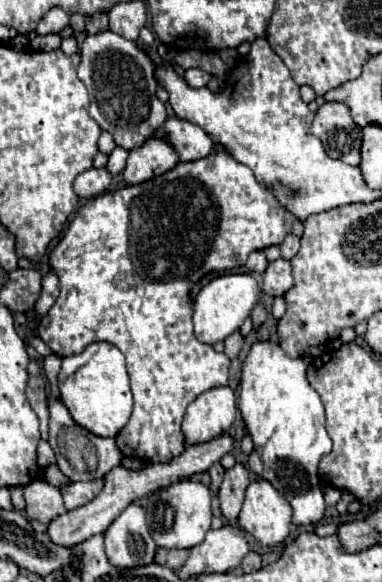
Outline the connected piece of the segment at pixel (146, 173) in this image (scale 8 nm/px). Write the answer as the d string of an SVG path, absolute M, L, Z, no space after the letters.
M164 136L150 138L144 146L130 152L128 164L124 170L124 182L126 184L146 182L154 176L160 176L172 170L178 162L180 162L178 152Z

